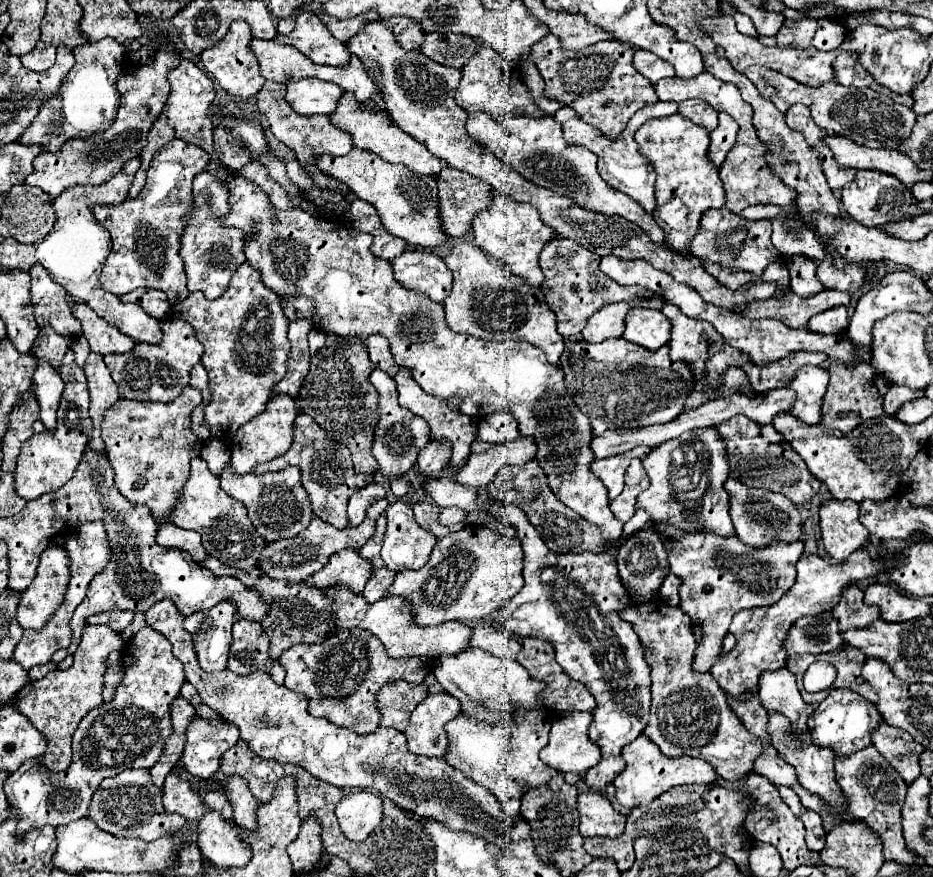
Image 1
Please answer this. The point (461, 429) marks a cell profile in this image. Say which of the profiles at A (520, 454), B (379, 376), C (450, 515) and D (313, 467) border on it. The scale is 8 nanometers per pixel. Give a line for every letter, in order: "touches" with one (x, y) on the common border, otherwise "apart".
A: touches (464, 464)
B: touches (411, 410)
C: apart
D: apart

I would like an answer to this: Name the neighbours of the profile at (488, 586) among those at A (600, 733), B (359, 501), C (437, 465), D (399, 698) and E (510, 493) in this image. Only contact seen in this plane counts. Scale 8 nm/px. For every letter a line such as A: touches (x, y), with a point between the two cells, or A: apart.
A: touches (522, 568)
B: apart
C: apart
D: apart
E: apart

